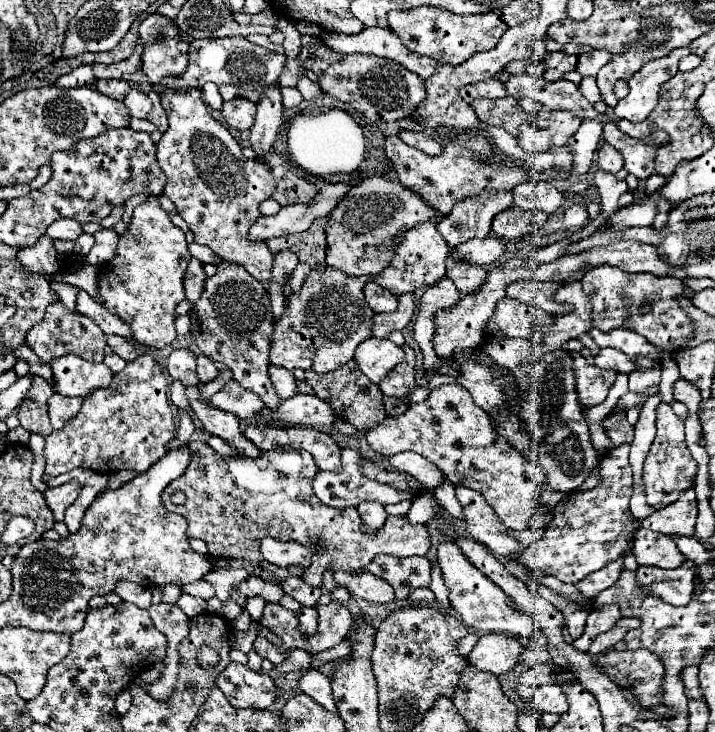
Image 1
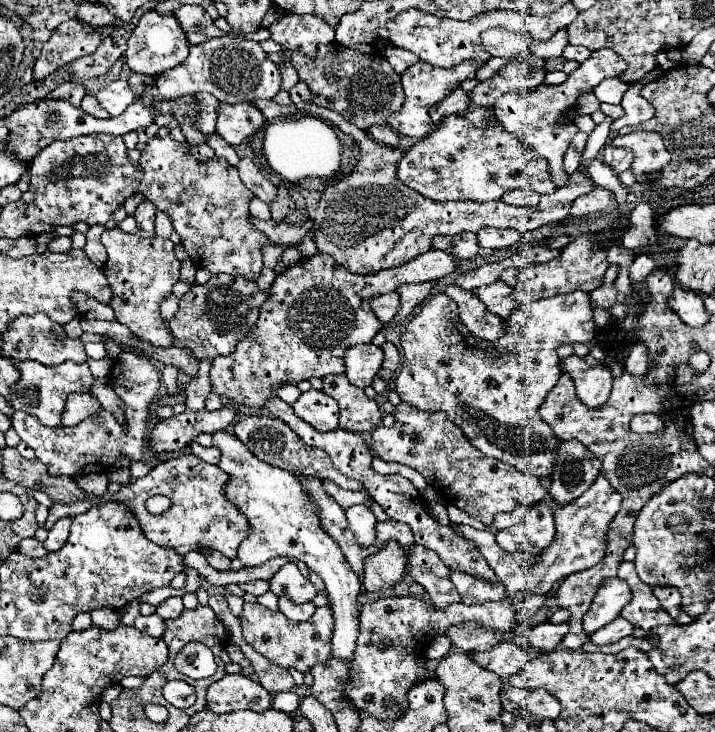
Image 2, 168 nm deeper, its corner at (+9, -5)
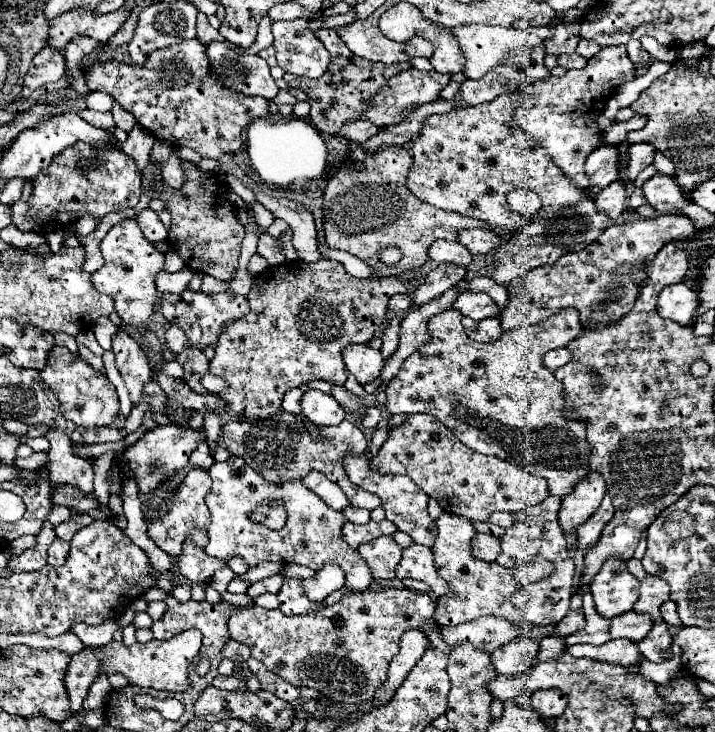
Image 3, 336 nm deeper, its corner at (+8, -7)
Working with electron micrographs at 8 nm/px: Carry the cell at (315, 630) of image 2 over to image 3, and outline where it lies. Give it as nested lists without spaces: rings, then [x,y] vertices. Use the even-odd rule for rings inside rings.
[[[408,588],[364,590],[346,592],[338,604],[310,612],[306,616],[286,616],[282,610],[264,610],[260,606],[238,608],[228,620],[228,632],[232,640],[238,640],[250,648],[252,658],[260,660],[270,672],[278,674],[296,688],[314,688],[332,702],[358,706],[370,702],[376,688],[380,688],[386,680],[388,664],[398,654],[400,636],[410,628],[420,630],[424,624],[434,624],[434,610],[436,604],[428,594],[418,594]]]

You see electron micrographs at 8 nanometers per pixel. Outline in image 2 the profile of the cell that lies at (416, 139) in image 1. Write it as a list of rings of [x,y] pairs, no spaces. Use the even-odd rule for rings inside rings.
[[[383,124],[383,126],[371,126],[369,132],[371,132],[371,136],[377,142],[381,142],[385,146],[391,146],[391,148],[399,146],[399,134],[391,126],[387,126],[387,124]]]

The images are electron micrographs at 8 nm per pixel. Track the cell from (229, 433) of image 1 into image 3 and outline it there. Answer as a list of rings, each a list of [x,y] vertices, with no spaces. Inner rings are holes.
[[[232,456],[228,462],[216,462],[208,470],[212,478],[212,488],[206,494],[206,506],[210,510],[208,524],[208,544],[206,554],[214,558],[232,558],[242,556],[248,566],[256,566],[258,562],[284,562],[284,564],[302,564],[312,570],[322,568],[326,562],[338,564],[346,572],[346,588],[354,592],[362,592],[370,586],[372,576],[370,568],[354,548],[350,548],[342,540],[342,526],[346,518],[342,512],[336,512],[322,504],[322,500],[310,492],[302,482],[288,484],[268,484],[256,470],[252,470],[242,458]],[[264,500],[282,500],[288,512],[288,522],[282,530],[274,532],[262,524],[254,524],[248,514]]]

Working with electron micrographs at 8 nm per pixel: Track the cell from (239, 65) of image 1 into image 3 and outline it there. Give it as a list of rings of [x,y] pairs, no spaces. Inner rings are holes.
[[[224,42],[208,44],[206,54],[212,60],[212,72],[222,86],[266,100],[272,100],[278,94],[276,80],[270,76],[270,66],[264,58],[242,54],[240,50],[228,48]]]

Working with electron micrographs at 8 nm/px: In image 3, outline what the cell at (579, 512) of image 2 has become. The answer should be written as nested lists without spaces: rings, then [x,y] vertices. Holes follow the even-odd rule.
[[[606,494],[600,508],[594,512],[594,516],[590,520],[586,520],[582,526],[578,526],[578,552],[584,554],[598,542],[602,528],[610,522],[612,516],[614,516],[614,506],[612,506],[610,496]]]

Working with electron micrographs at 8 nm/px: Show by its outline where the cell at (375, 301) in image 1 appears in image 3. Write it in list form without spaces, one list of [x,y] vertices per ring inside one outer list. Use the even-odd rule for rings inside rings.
[[[394,294],[390,298],[390,310],[394,310],[394,312],[408,312],[410,308],[412,308],[410,294]]]

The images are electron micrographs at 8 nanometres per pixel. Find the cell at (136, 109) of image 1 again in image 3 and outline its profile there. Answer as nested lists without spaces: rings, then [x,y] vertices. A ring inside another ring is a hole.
[[[92,92],[90,96],[86,96],[86,108],[90,110],[98,110],[98,112],[108,112],[112,108],[112,96],[104,94],[104,92]]]

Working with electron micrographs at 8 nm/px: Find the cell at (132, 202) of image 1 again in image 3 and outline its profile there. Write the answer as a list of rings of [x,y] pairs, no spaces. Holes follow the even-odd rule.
[[[150,208],[144,210],[144,212],[138,216],[138,224],[140,224],[146,240],[150,240],[150,242],[162,242],[162,240],[166,240],[166,236],[168,236],[168,230],[166,230],[164,224],[160,222],[158,214],[152,212]]]

